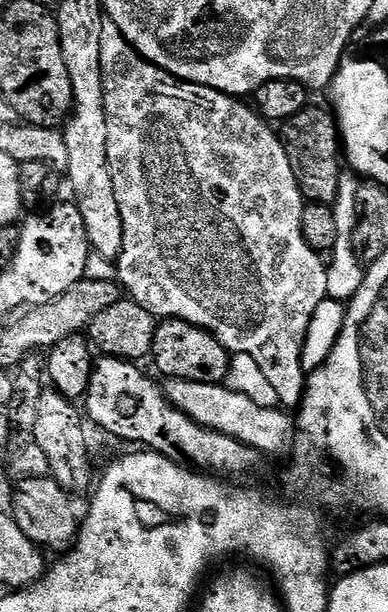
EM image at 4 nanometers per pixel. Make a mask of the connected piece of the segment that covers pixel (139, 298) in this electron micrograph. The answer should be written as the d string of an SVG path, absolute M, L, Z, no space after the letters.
M140 60L103 62L101 66L112 66L112 70L108 70L108 91L104 93L104 98L106 124L109 125L108 170L113 180L124 225L124 249L118 257L118 265L120 264L118 281L123 293L131 301L146 308L146 312L150 312L158 320L177 318L210 331L226 347L229 355L254 356L258 368L262 368L266 380L270 380L274 392L278 392L280 406L299 407L306 389L306 373L303 368L304 341L307 340L307 332L315 309L328 298L328 267L325 259L317 251L312 250L302 236L302 212L306 199L296 183L290 150L280 143L279 136L271 130L273 127L251 105L248 107L244 103L247 101L239 97L223 94L221 90L206 88L202 84L183 82L170 72L158 68L153 62L149 62L147 66L140 66Z

